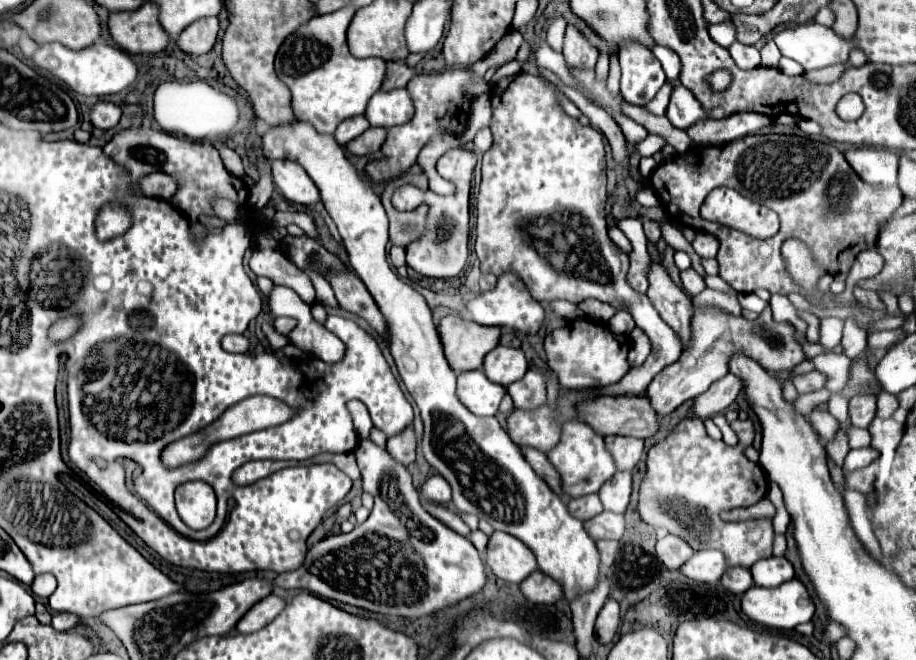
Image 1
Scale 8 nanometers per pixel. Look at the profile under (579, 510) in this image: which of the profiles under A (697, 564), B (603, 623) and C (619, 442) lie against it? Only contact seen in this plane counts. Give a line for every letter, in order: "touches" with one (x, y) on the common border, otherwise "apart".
A: apart
B: apart
C: apart

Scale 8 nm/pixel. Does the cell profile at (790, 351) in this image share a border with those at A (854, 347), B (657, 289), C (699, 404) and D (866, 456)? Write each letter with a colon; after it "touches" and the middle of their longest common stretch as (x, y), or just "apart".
A: apart
B: touches (689, 326)
C: touches (710, 385)
D: apart

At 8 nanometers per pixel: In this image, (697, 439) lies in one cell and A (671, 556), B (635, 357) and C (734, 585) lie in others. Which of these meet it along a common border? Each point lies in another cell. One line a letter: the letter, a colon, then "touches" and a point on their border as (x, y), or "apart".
A: touches (682, 539)
B: apart
C: touches (740, 566)

